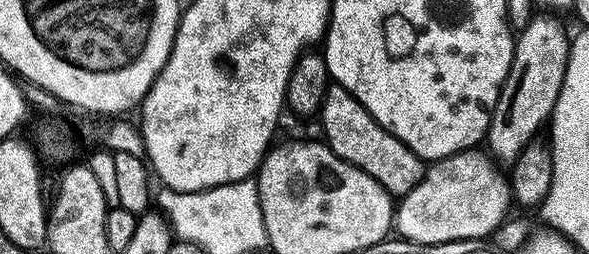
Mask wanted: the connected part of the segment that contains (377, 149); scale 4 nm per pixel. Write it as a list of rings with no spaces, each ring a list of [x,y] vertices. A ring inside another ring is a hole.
[[[331,86],[320,116],[326,130],[325,142],[348,165],[368,173],[392,197],[405,197],[420,186],[428,170],[427,164],[408,145],[404,145],[390,131],[384,130],[343,87]]]

